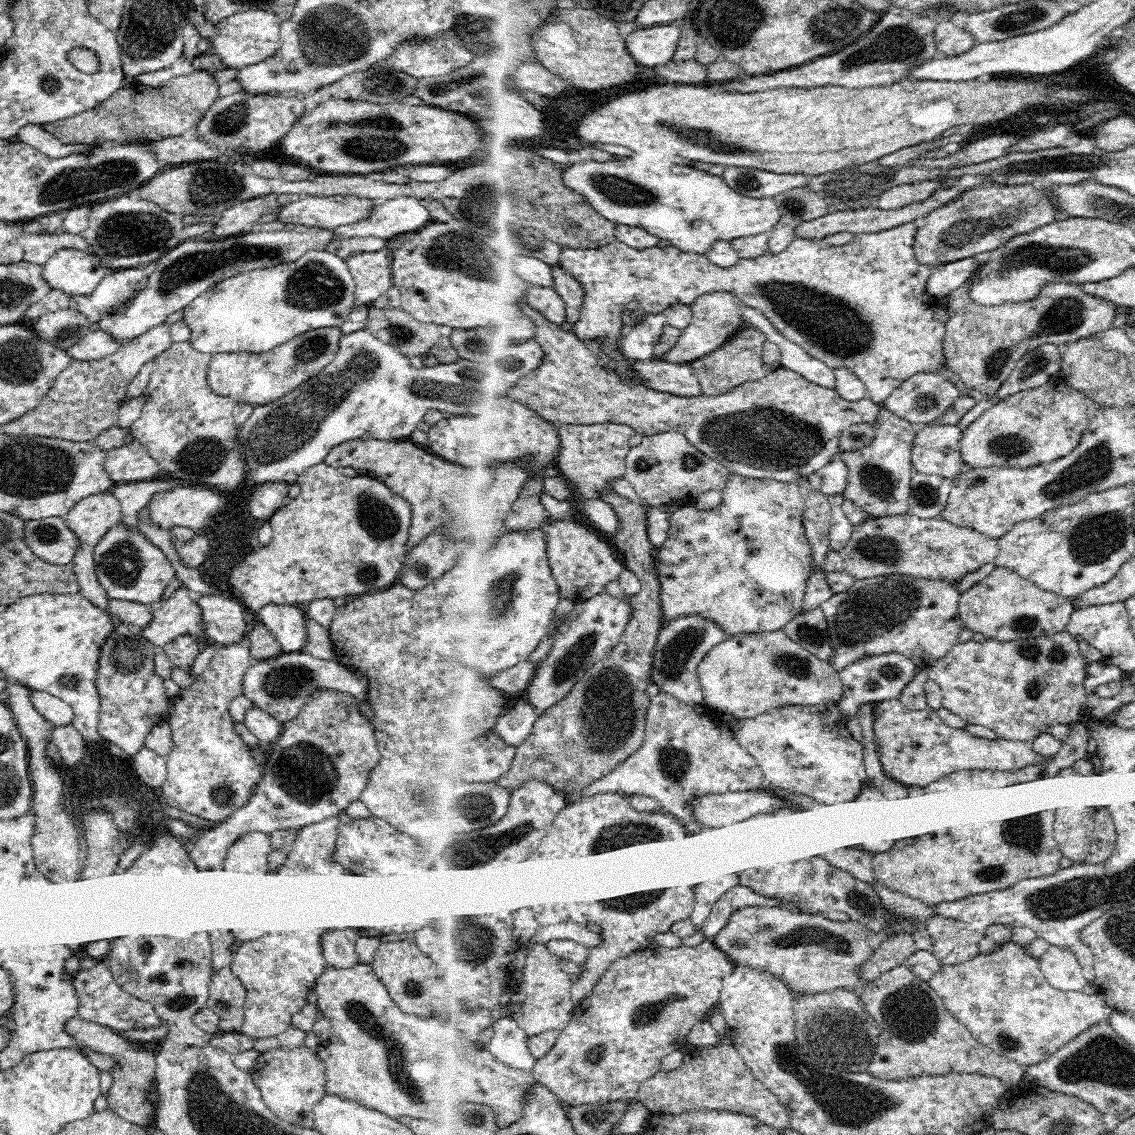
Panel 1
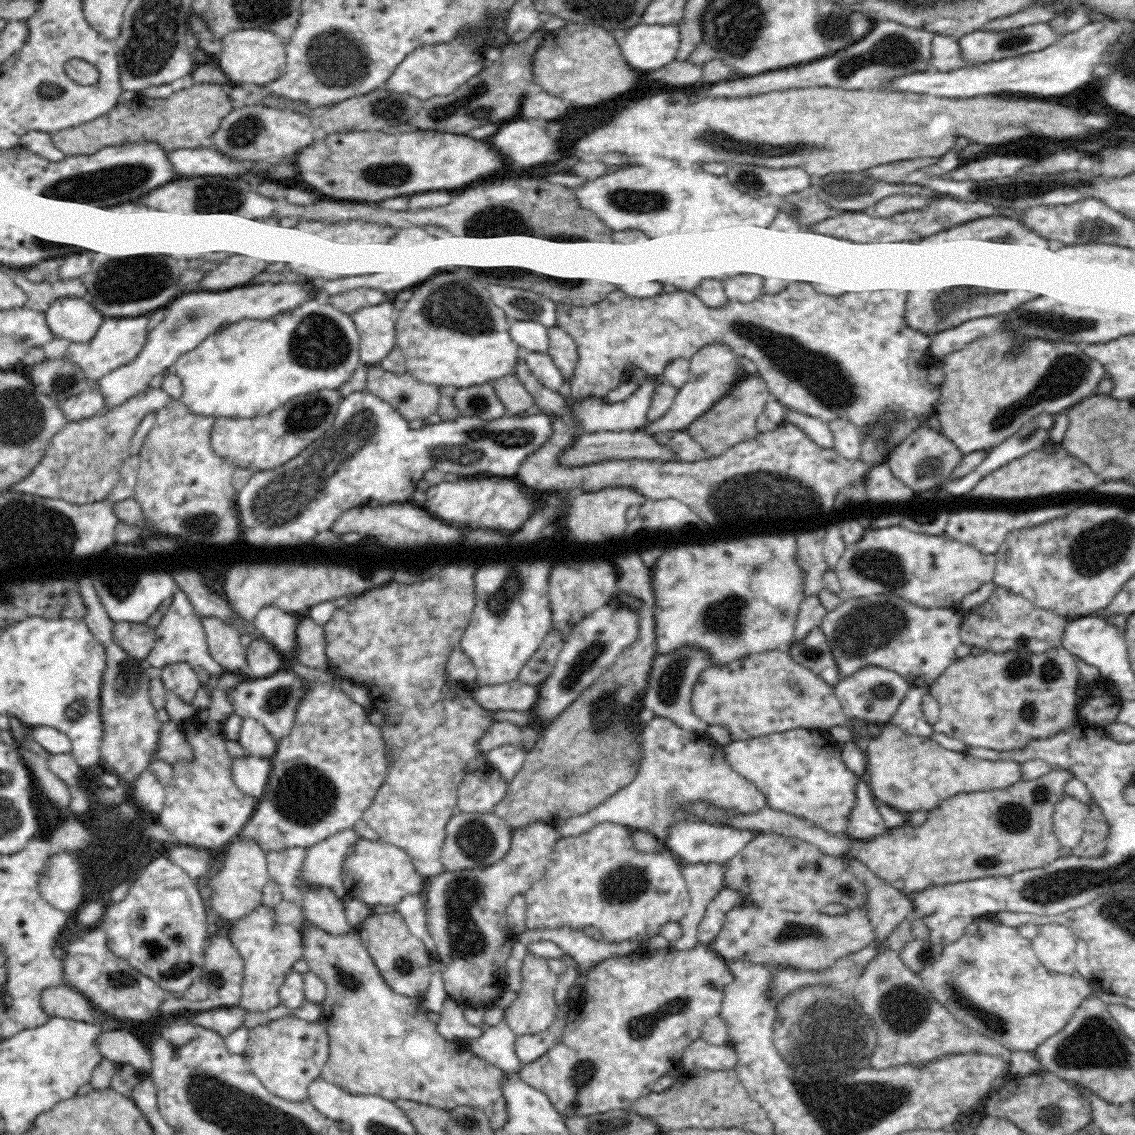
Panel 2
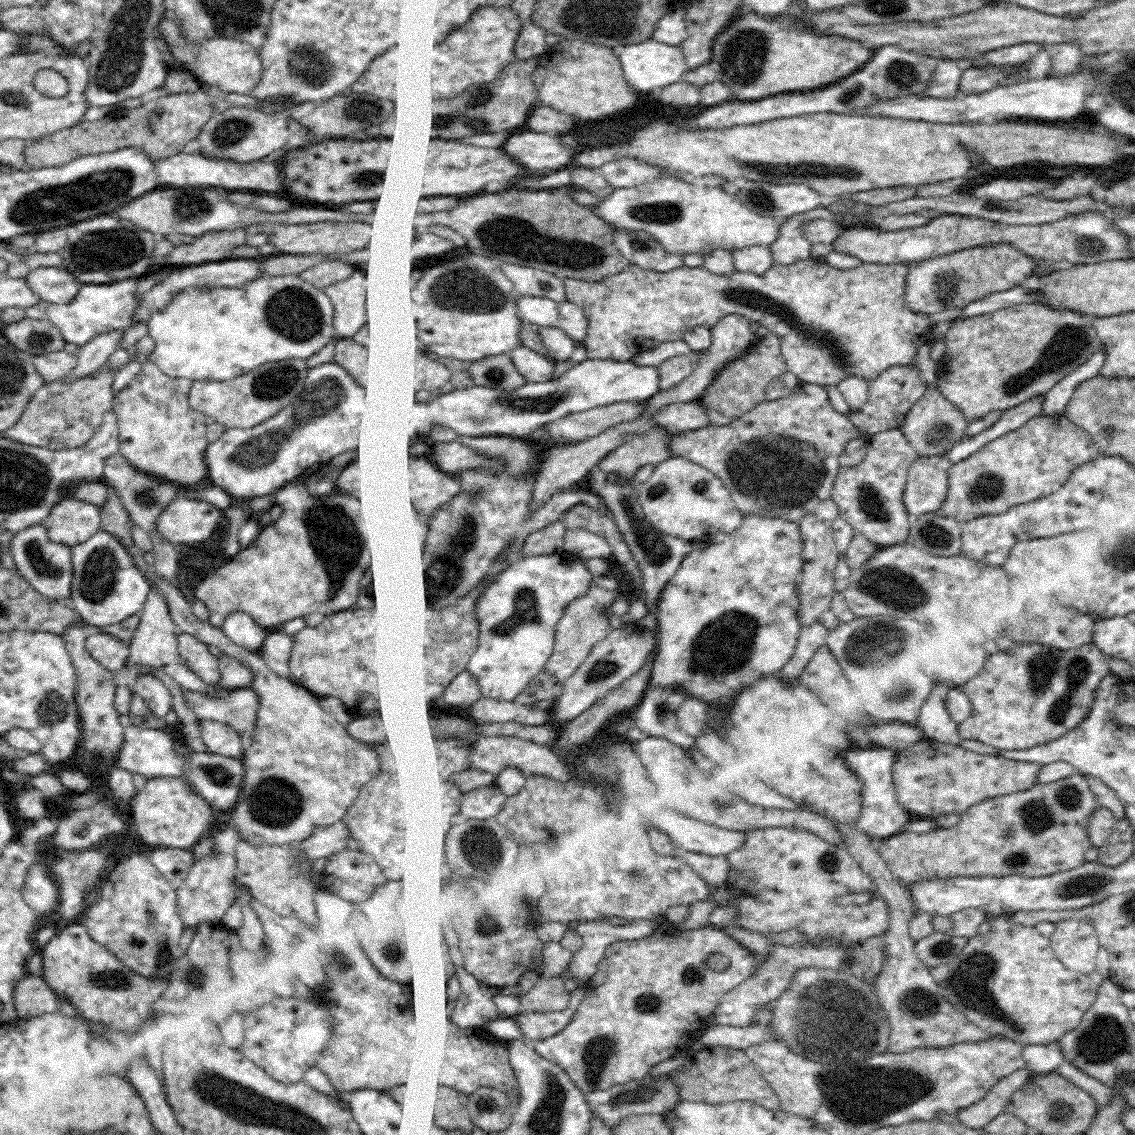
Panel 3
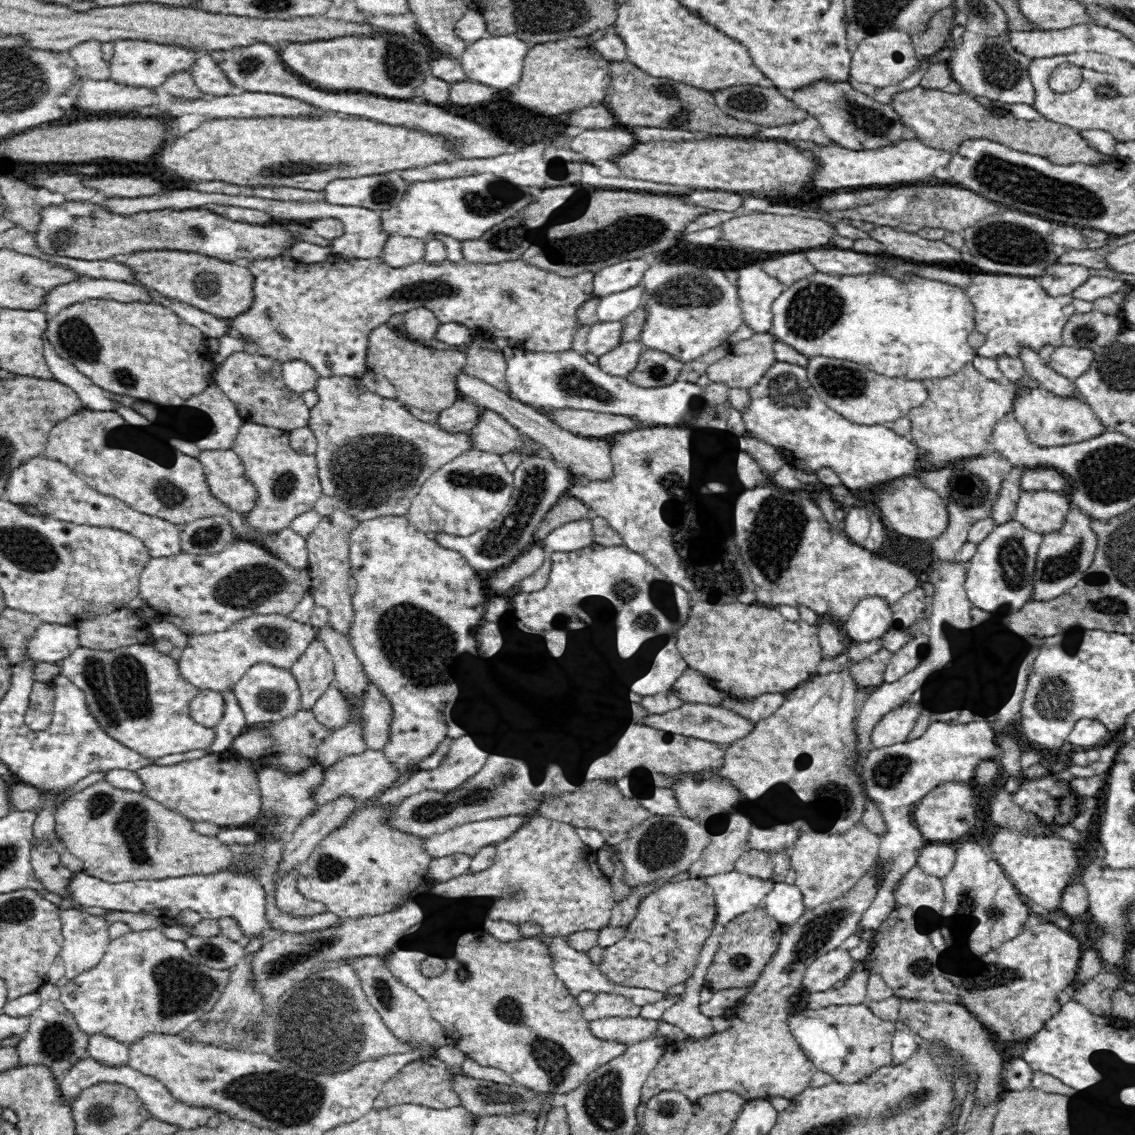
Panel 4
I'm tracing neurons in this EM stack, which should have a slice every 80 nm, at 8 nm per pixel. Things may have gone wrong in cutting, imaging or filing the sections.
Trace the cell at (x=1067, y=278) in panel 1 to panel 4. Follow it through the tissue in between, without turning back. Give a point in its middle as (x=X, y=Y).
(x=0, y=279)

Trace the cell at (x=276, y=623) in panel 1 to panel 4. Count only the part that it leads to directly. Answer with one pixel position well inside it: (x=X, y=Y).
(x=871, y=618)

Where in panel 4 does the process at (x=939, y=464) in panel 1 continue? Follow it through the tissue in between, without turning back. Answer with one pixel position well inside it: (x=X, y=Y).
(x=223, y=472)

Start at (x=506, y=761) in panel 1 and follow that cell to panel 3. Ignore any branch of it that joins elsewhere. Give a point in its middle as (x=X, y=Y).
(x=487, y=802)

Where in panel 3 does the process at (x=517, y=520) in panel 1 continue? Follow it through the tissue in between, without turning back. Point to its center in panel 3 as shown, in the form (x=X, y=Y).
(x=551, y=540)

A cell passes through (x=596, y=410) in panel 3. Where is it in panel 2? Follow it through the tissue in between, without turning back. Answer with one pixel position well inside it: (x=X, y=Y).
(x=634, y=445)

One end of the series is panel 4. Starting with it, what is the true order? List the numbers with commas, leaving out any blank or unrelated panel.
4, 3, 2, 1

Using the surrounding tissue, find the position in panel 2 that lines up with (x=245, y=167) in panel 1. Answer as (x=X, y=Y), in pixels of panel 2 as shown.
(x=251, y=186)

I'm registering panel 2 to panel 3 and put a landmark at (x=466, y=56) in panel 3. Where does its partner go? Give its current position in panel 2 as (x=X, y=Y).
(x=460, y=47)

